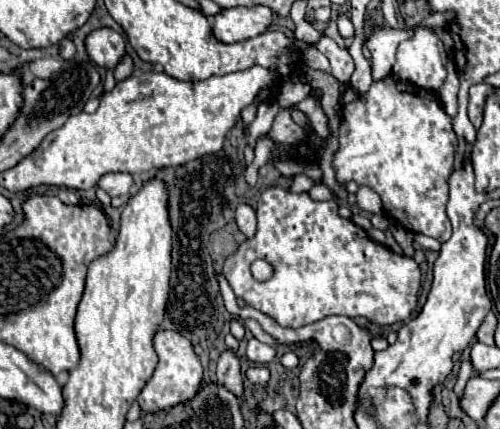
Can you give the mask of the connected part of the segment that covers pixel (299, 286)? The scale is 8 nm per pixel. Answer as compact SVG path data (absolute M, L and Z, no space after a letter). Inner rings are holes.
M277 187L263 191L257 201L257 235L243 241L223 267L233 293L245 299L247 305L277 319L283 327L303 327L329 315L367 317L377 325L393 325L395 319L407 319L415 309L413 301L417 301L421 287L419 265L411 257L397 255L389 247L375 243L363 227L343 219L337 209L335 201L313 201L309 193L287 193ZM259 257L275 267L275 275L265 283L259 283L249 271L249 265Z

